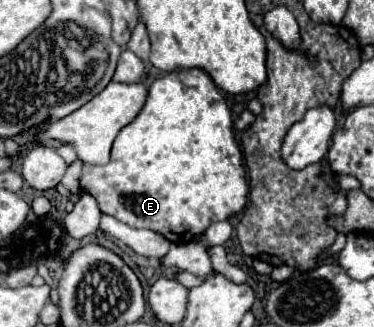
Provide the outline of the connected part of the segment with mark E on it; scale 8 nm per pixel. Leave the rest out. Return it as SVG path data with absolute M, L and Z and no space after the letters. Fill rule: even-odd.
M185 68L185 70L173 70L161 78L157 78L149 88L147 88L147 100L145 100L145 106L141 108L139 116L127 124L115 138L113 142L113 150L111 150L111 160L105 164L105 166L95 166L95 164L83 164L83 174L81 174L81 190L91 194L101 212L117 218L119 222L123 224L129 224L131 228L149 228L149 230L155 230L159 234L163 234L167 240L175 242L175 244L183 244L183 242L191 242L193 236L199 236L203 234L209 224L213 222L219 222L219 220L227 220L231 214L237 214L245 208L247 204L247 180L245 180L245 168L243 168L243 156L241 156L241 150L235 142L235 134L233 134L233 122L231 122L231 112L229 112L229 106L225 102L225 98L221 96L219 88L215 86L215 82L211 80L211 76L201 70L201 68Z

